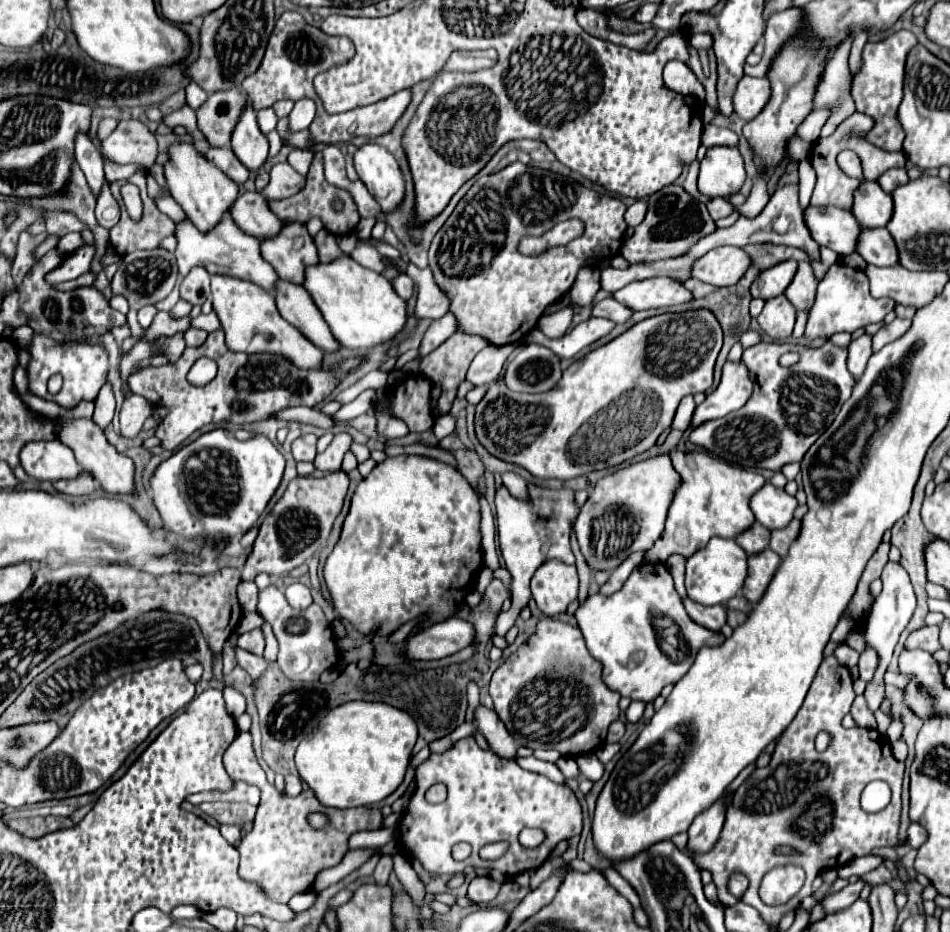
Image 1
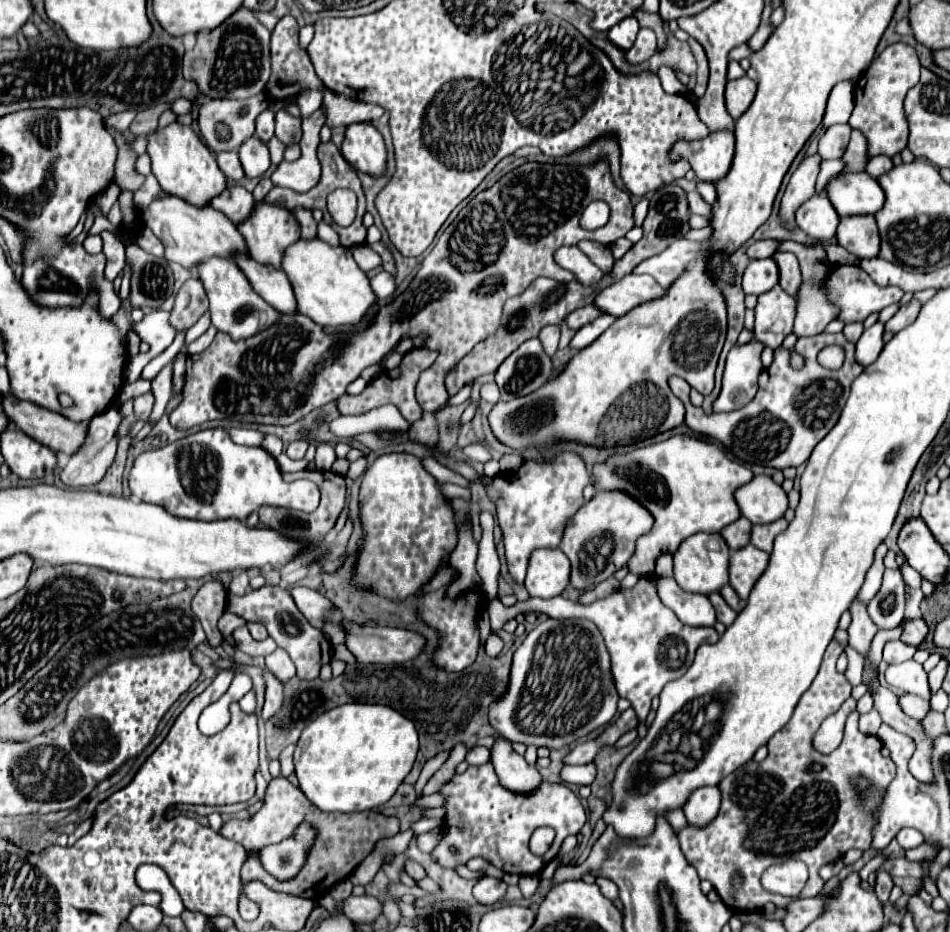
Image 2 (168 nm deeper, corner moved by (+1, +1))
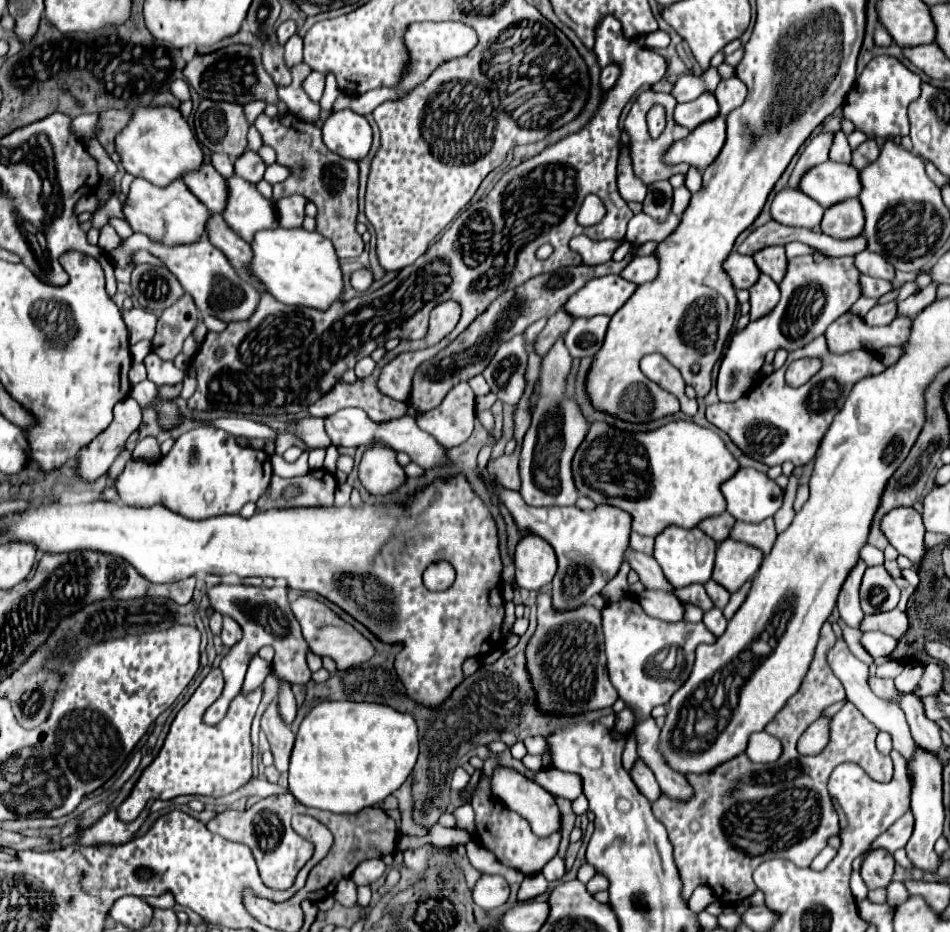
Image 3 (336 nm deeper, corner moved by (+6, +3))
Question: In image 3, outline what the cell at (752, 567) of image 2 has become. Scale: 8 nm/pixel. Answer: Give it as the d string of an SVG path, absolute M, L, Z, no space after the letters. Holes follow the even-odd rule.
M725 539L717 547L717 559L711 579L733 593L757 573L761 561L763 553L759 549L733 539Z

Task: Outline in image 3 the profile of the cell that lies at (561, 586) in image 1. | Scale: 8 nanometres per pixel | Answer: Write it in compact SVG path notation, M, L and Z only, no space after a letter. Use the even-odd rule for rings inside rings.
M525 535L515 549L517 585L523 589L539 591L551 583L557 571L557 557L551 545L537 535Z

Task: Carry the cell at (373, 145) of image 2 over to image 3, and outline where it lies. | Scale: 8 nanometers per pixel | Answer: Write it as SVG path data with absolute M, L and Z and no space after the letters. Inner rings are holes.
M351 109L333 111L323 123L323 143L345 159L361 161L371 147L371 127L363 115Z

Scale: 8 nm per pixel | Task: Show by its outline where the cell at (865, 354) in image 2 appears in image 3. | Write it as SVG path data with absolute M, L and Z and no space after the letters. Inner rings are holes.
M889 301L885 305L875 305L863 319L867 325L889 325L897 317L897 303Z

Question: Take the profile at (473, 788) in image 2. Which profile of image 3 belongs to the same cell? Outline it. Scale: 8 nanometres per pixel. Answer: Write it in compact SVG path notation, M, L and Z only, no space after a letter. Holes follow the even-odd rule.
M481 779L477 785L477 793L473 795L473 809L477 823L477 841L485 849L489 849L503 865L513 867L523 875L537 875L557 855L561 833L553 833L551 837L537 837L523 817L507 809L499 799L491 795L487 779Z

